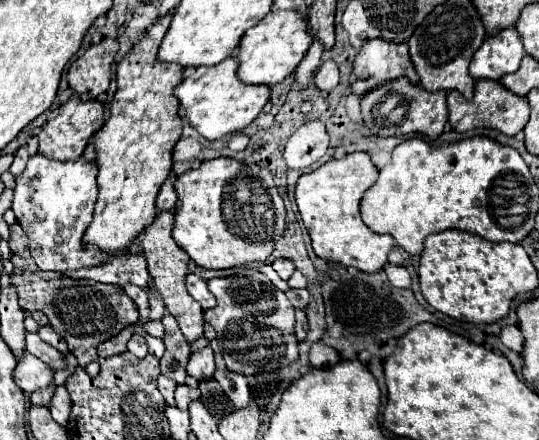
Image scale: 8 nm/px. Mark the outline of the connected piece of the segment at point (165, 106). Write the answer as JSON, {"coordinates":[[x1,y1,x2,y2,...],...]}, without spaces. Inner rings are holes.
{"coordinates":[[171,16,159,18,147,34,141,38,141,42,117,64,117,92,111,100,111,116,103,124,101,130,93,134,93,148,95,148,95,164,99,168,97,174,97,186,99,186,99,198,93,212,93,222,85,230,83,246,97,246,101,252,123,252,129,248,129,244,145,230,147,224,151,224,157,216,155,210,155,198,165,182,165,178,171,172,171,152,175,142,181,136,181,118,179,118,179,100,173,96,175,86,183,80,181,72,183,66,179,64,159,64,157,62,157,48,169,28]]}

